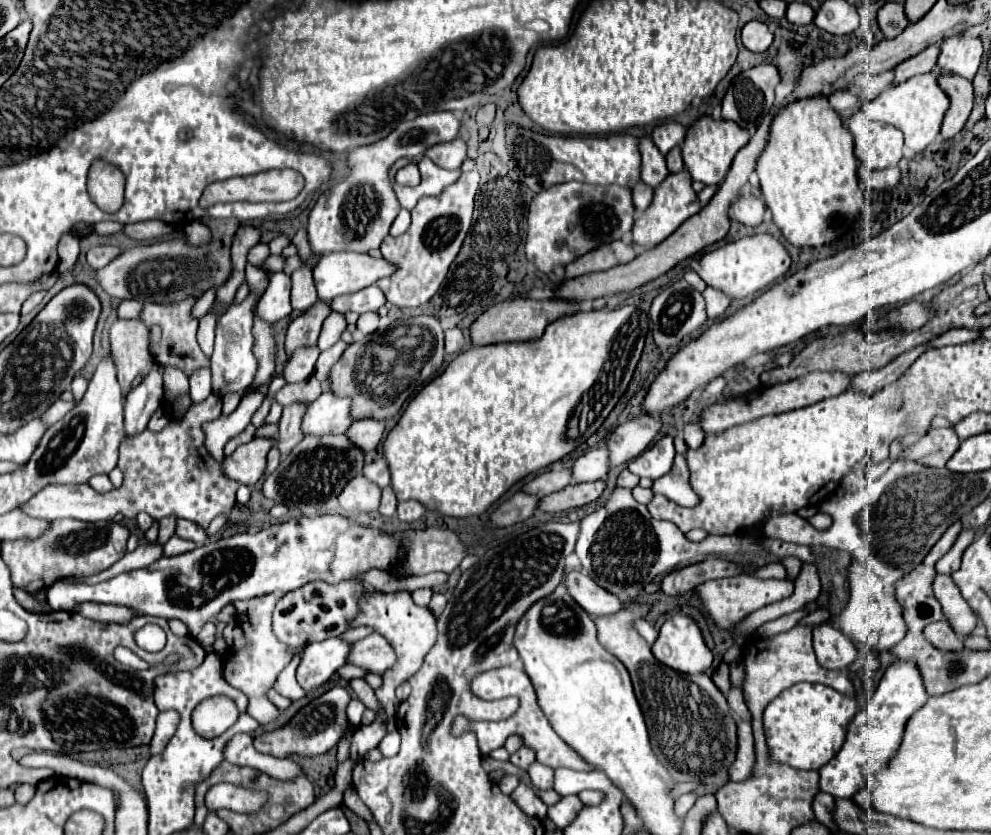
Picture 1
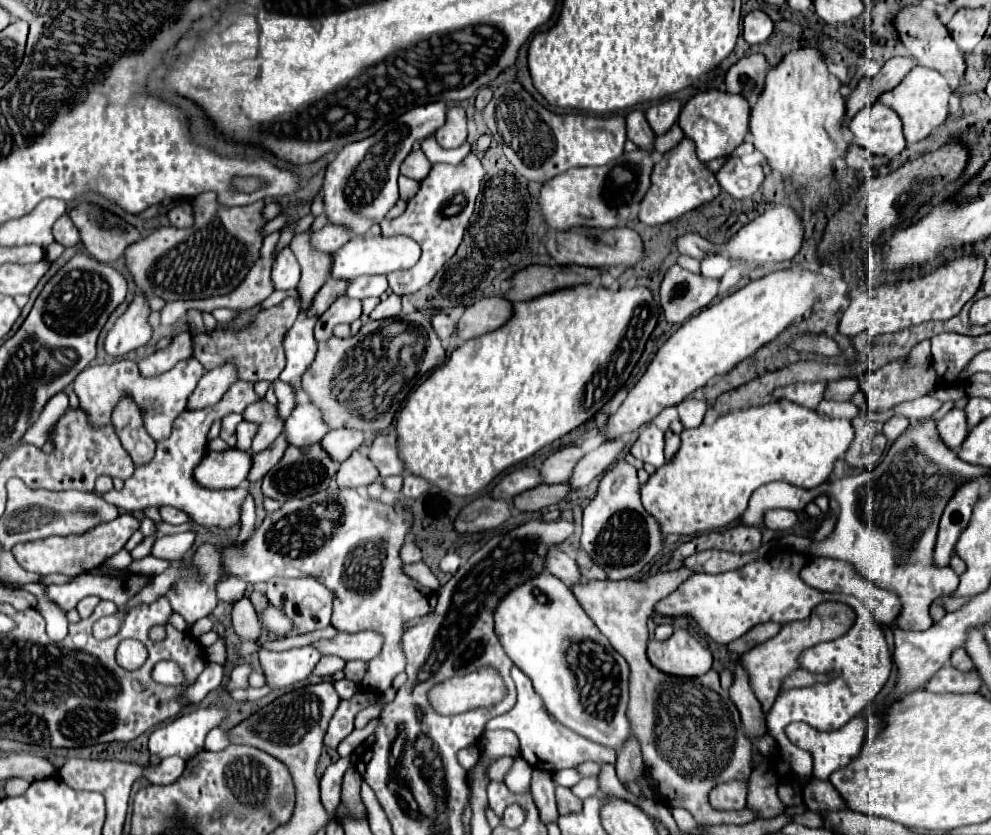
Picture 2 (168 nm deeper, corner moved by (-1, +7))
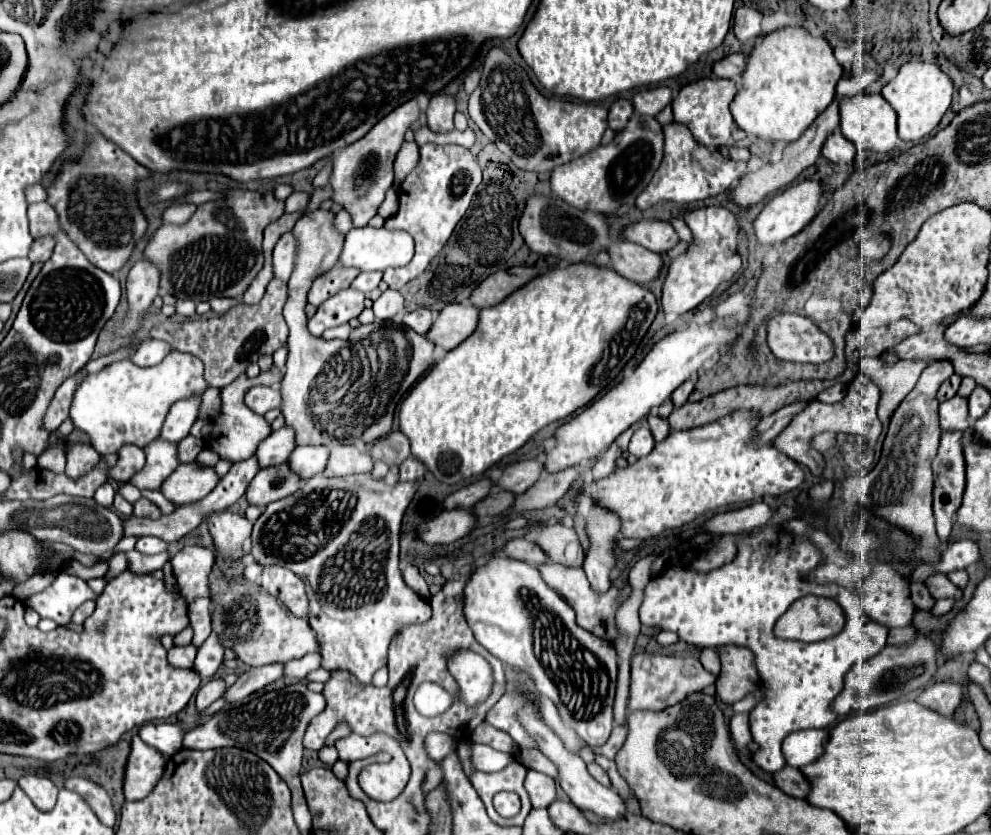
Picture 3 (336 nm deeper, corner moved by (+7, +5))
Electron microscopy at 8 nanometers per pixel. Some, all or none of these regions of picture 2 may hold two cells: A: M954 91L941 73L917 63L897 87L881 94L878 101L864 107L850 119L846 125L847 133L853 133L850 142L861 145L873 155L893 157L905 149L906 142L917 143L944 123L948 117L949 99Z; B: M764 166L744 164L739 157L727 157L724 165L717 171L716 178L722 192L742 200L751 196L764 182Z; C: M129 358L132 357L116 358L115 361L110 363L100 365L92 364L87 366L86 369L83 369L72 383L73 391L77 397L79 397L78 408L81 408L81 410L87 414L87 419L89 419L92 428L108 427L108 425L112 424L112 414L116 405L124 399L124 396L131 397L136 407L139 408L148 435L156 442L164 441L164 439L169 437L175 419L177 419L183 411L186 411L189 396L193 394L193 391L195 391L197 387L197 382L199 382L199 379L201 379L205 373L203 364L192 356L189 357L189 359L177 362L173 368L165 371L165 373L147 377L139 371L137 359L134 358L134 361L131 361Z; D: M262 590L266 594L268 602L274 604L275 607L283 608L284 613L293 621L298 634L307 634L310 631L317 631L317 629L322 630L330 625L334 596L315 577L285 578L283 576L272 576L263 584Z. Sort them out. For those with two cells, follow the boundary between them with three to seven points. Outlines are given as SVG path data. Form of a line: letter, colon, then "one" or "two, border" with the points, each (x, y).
A: two, border (878, 101), (888, 106), (898, 116), (906, 141)
B: one
C: one
D: one

